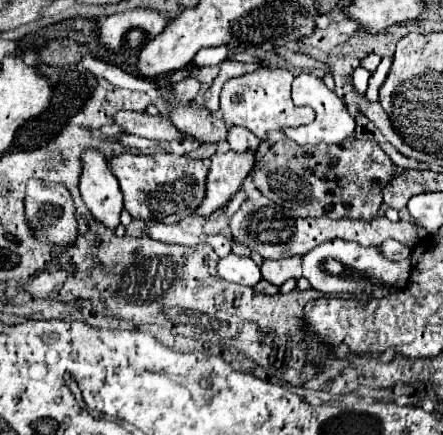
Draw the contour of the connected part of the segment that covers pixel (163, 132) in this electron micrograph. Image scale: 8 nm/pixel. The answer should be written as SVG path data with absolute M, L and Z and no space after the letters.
M117 112L115 122L129 134L137 134L143 138L155 138L161 142L191 138L191 136L185 136L185 132L177 130L177 126L161 114L149 116L147 112Z

